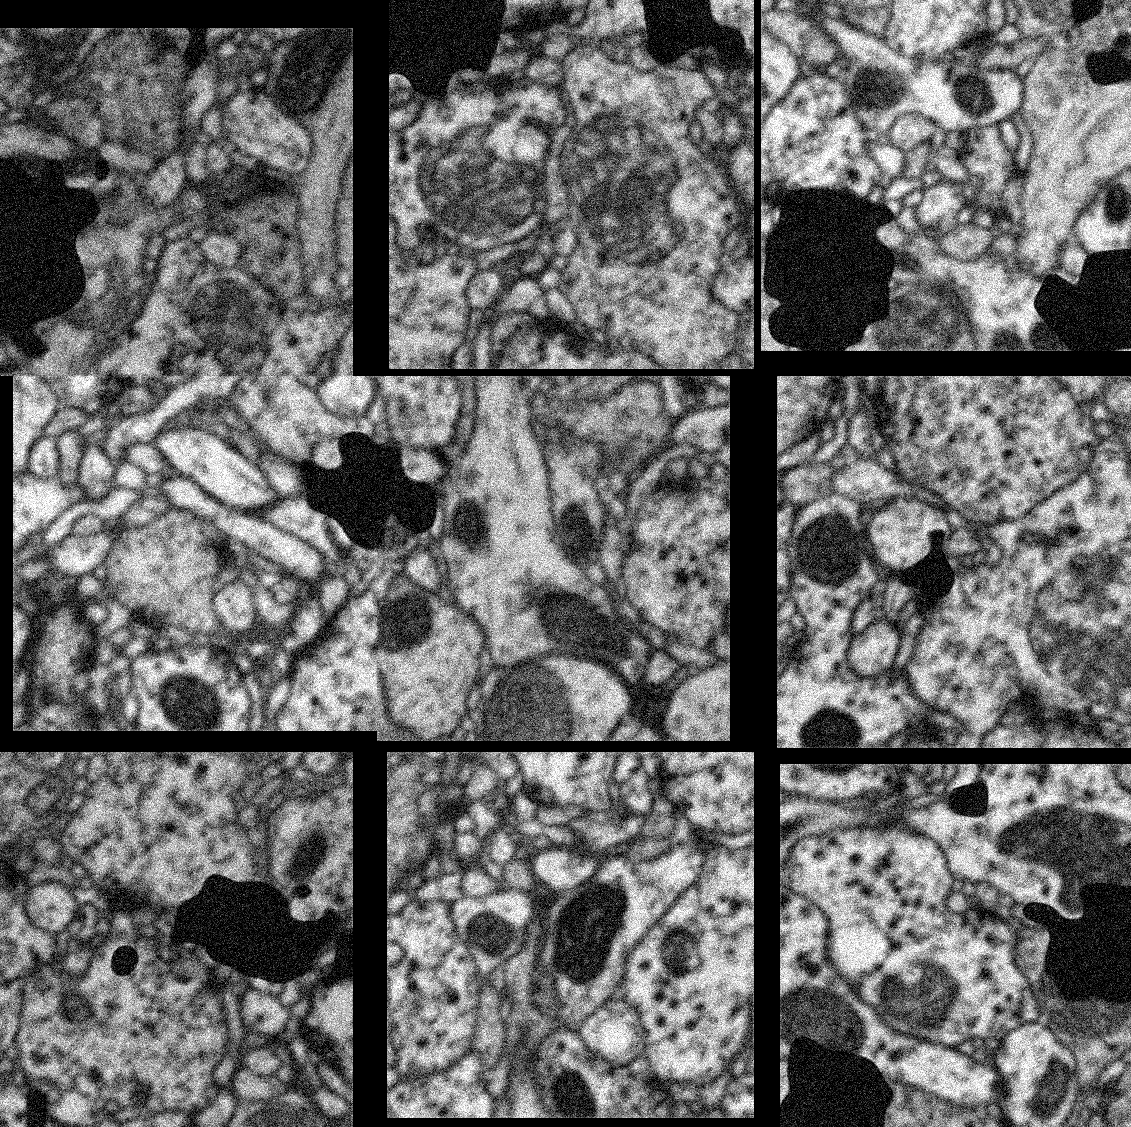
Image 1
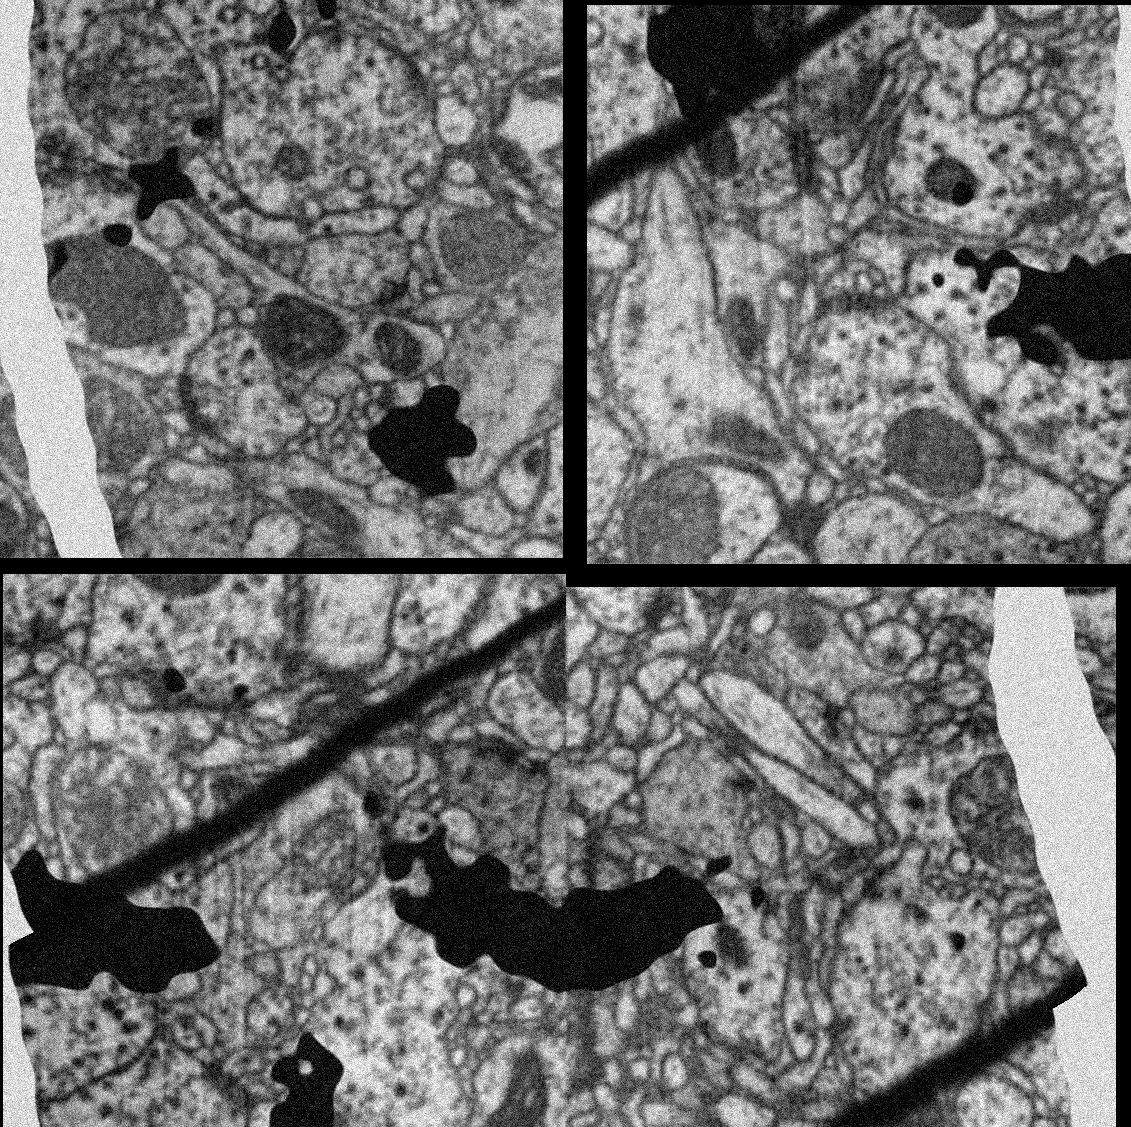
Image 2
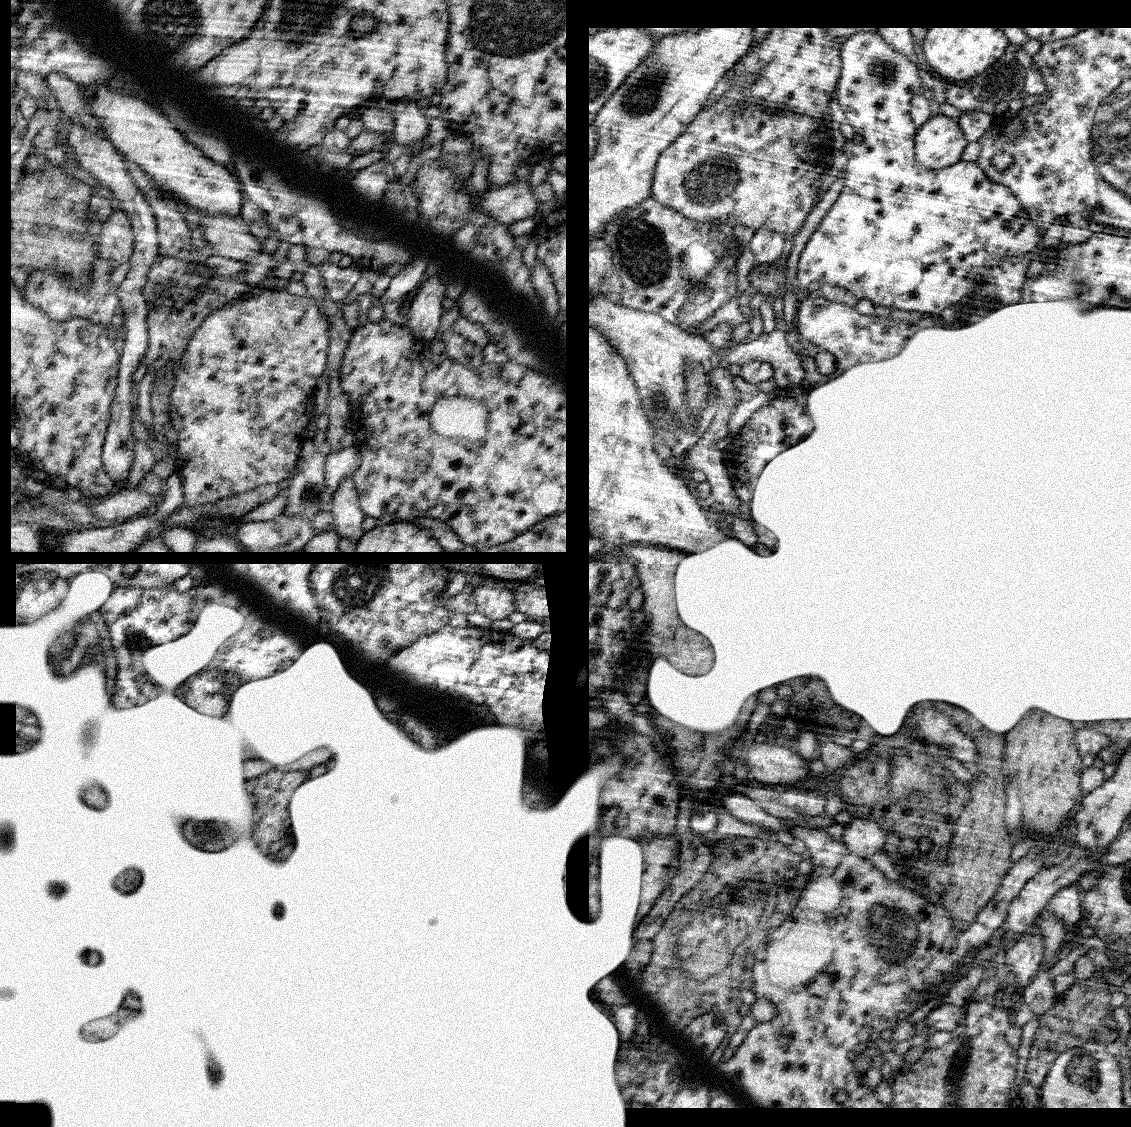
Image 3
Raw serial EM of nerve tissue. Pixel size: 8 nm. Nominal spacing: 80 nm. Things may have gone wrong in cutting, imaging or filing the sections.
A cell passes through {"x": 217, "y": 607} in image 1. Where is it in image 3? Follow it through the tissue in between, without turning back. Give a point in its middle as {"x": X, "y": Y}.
{"x": 116, "y": 243}

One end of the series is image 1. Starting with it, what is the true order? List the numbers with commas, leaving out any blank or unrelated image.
1, 2, 3

